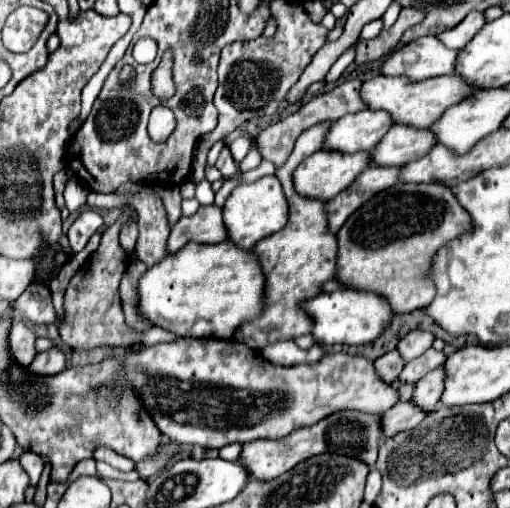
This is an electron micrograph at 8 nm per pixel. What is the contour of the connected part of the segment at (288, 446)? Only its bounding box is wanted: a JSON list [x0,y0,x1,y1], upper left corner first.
[239,410,381,482]

